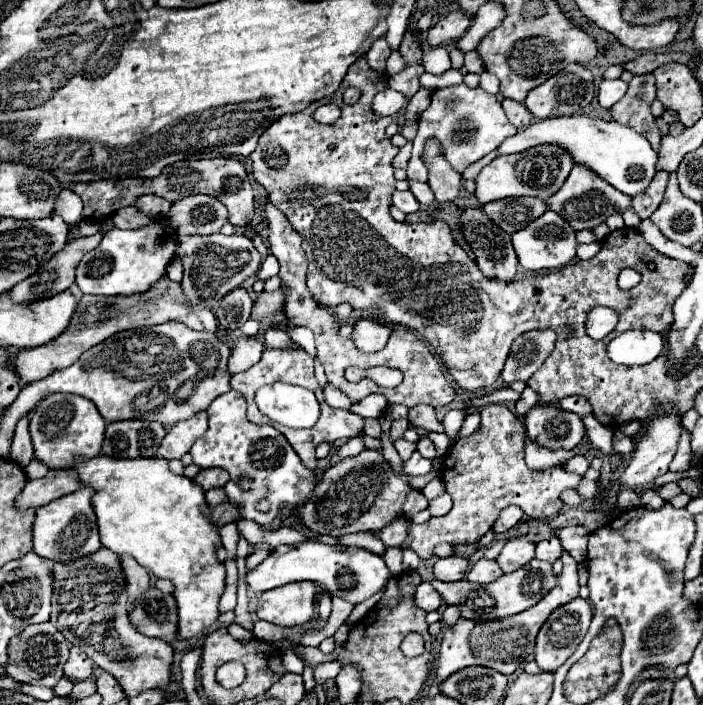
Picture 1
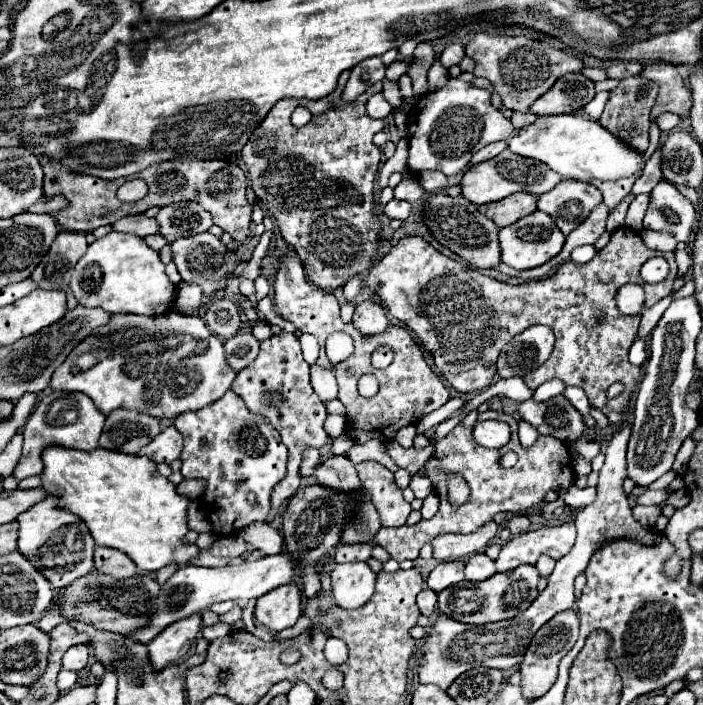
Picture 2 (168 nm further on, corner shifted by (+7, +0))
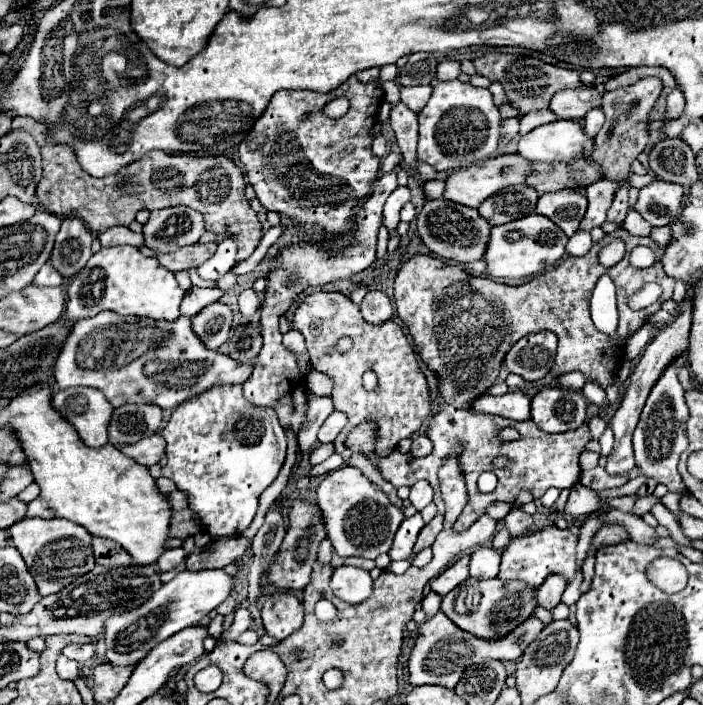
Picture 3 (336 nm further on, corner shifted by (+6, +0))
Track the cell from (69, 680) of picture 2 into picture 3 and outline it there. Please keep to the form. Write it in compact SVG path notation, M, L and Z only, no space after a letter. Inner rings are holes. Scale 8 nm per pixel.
M58 656L58 660L56 660L56 670L58 670L58 674L60 674L64 680L72 680L72 678L76 678L78 672L80 672L78 662L74 662L74 660L66 658L66 656Z

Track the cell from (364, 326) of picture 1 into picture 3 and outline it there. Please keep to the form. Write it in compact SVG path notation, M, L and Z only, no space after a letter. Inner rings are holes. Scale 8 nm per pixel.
M372 290L364 296L362 304L360 304L362 316L366 322L370 324L382 324L386 320L390 320L392 316L392 304L390 298L386 296L386 292L382 290Z

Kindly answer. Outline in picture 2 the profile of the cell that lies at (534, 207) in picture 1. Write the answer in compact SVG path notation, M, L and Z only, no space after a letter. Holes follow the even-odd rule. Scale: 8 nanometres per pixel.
M517 192L503 200L479 206L479 212L491 218L497 224L497 228L511 226L535 210L537 210L537 196L525 194L525 192Z

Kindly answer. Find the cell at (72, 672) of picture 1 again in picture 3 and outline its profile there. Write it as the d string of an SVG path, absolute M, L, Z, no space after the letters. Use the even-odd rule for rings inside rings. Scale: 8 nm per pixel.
M88 642L88 644L68 644L64 650L62 650L64 656L84 664L86 660L90 660L94 656L94 644Z

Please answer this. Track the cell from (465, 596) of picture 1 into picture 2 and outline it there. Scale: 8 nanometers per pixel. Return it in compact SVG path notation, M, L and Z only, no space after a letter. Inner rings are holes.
M523 564L511 572L501 572L495 574L483 582L477 584L459 584L457 588L445 588L439 594L437 608L441 614L451 616L453 620L467 622L467 624L487 624L487 622L499 622L499 620L509 620L521 614L529 604L537 598L537 582L539 582L539 572L531 564Z

